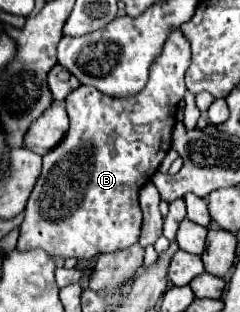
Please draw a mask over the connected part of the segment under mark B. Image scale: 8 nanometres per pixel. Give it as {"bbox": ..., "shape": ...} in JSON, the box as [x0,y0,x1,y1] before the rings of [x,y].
{"bbox":[18,29,190,261],"shape":[[[174,29],[164,43],[160,61],[150,67],[150,79],[140,95],[128,99],[112,99],[94,87],[78,87],[68,95],[66,111],[70,117],[70,129],[50,153],[42,157],[42,173],[34,185],[34,191],[24,209],[24,221],[20,225],[18,251],[44,249],[52,257],[76,257],[82,261],[94,259],[102,253],[120,251],[138,243],[142,227],[142,209],[138,201],[140,189],[158,171],[158,165],[170,149],[170,133],[176,123],[178,101],[186,93],[184,73],[190,67],[190,43],[180,29]]]}

